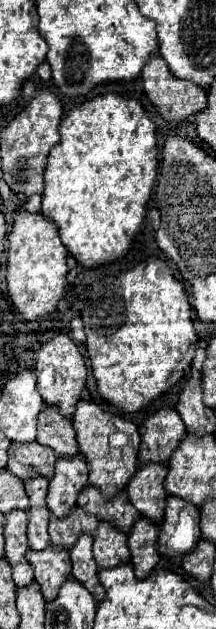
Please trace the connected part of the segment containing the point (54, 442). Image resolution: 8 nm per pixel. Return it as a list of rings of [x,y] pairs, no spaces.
[[[46,407],[38,419],[38,437],[40,445],[50,447],[58,457],[76,457],[78,443],[72,429],[72,421],[62,417],[58,409]]]

